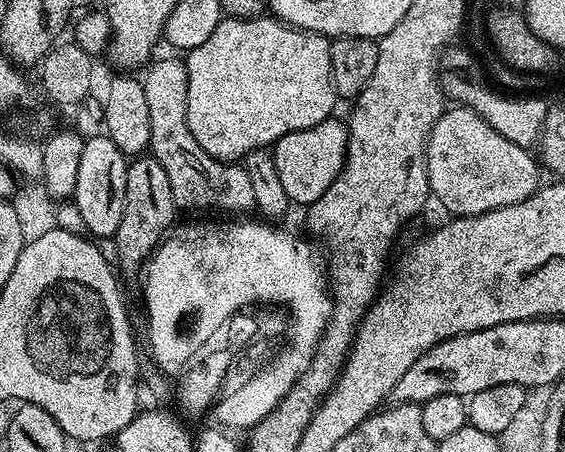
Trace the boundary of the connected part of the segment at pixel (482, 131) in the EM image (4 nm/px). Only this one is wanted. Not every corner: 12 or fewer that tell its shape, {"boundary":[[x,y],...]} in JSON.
{"boundary":[[460,104],[425,146],[432,197],[463,218],[519,204],[539,162]]}

